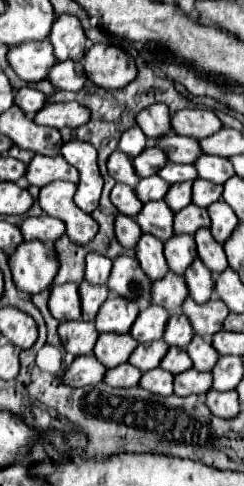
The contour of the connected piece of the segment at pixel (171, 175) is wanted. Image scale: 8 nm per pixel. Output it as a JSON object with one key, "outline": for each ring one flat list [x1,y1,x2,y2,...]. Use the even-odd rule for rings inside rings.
{"outline":[[167,162,159,172,157,172,159,178,163,178,165,182,183,182,183,180,195,180,197,178,197,172,191,164,173,164,173,162]]}

